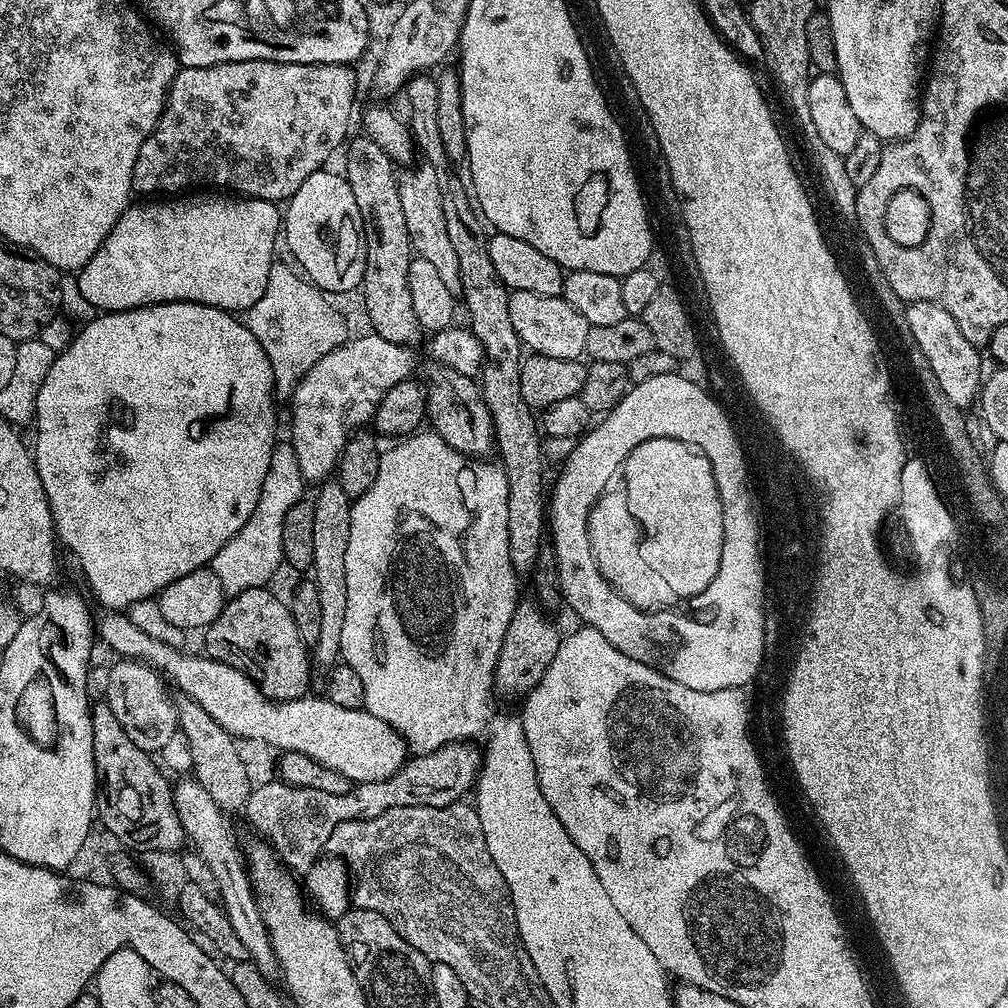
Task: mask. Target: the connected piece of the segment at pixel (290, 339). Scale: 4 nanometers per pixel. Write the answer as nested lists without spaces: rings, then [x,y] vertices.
[[[273,263],[270,278],[266,278],[266,290],[262,290],[262,298],[258,298],[258,302],[254,302],[254,306],[246,313],[246,323],[250,334],[258,338],[262,350],[266,350],[266,358],[270,358],[275,391],[279,395],[281,392],[284,398],[291,397],[292,391],[296,389],[296,384],[308,373],[310,366],[326,358],[330,350],[343,344],[350,336],[350,331],[348,332],[347,326],[344,325],[339,310],[328,301],[331,299],[321,292],[311,280],[301,275],[291,263],[288,264]]]

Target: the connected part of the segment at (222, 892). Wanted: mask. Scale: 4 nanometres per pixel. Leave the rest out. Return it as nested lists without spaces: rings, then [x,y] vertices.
[[[180,778],[172,789],[172,805],[176,807],[178,822],[182,822],[187,843],[195,853],[200,855],[206,865],[210,866],[217,883],[218,900],[222,905],[226,918],[238,934],[239,941],[248,951],[247,959],[256,967],[262,978],[276,982],[281,979],[280,963],[274,954],[274,946],[268,937],[264,919],[260,917],[258,898],[252,890],[248,879],[242,852],[236,849],[234,836],[228,826],[226,813],[223,808],[202,790],[202,786],[194,778]]]

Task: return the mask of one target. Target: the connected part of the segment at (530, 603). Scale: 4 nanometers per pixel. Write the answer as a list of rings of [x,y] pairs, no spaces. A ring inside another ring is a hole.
[[[532,598],[521,599],[517,603],[496,663],[494,688],[499,695],[523,698],[532,692],[534,686],[538,686],[550,662],[554,662],[554,654],[558,654],[562,639],[562,632],[556,629],[554,620],[545,615]]]

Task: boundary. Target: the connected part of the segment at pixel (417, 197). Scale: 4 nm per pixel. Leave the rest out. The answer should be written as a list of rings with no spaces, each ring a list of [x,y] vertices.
[[[427,162],[413,172],[401,171],[398,176],[400,197],[402,198],[402,215],[406,217],[406,230],[412,239],[413,253],[419,259],[430,262],[442,277],[442,283],[453,294],[460,291],[460,271],[458,257],[454,254],[454,246],[450,246],[450,234],[446,234],[446,222],[442,214],[442,202],[438,194],[438,182],[434,170]]]

